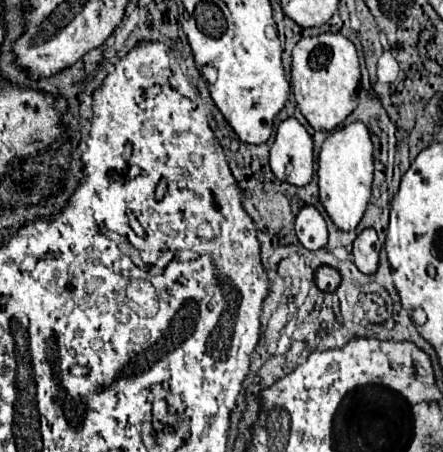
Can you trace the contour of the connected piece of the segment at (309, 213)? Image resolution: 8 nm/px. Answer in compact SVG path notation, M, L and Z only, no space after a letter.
M303 206L295 218L295 232L307 250L319 250L327 244L327 224L315 206Z

